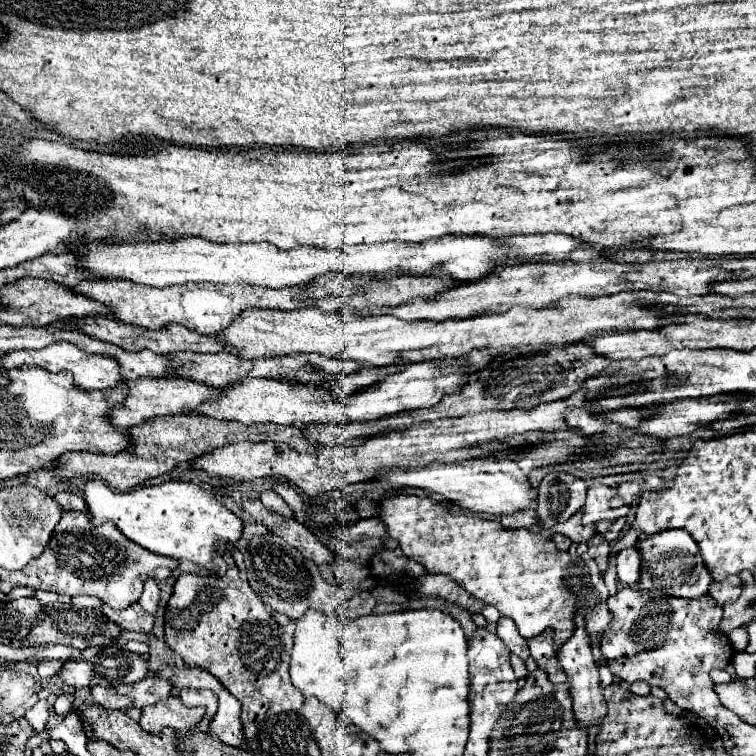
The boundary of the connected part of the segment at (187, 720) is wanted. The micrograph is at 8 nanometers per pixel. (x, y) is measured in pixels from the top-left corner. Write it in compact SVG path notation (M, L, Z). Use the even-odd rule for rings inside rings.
M177 695L163 699L143 709L139 725L149 733L159 733L163 727L171 727L177 733L189 733L203 719L203 707L185 707Z

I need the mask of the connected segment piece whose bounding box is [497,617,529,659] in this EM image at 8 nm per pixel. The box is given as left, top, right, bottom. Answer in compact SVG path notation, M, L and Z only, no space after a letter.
M499 619L497 623L497 637L511 649L511 653L515 653L521 659L529 657L529 647L527 647L527 639L523 639L513 623L513 619Z

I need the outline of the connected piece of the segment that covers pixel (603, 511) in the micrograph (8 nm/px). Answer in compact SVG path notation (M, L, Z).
M593 485L589 491L587 491L587 503L583 507L583 523L589 525L589 523L597 523L597 521L603 521L603 519L609 519L609 521L615 521L623 515L629 513L629 507L623 505L619 509L613 509L609 505L611 497L615 495L615 489L611 487L605 487L605 485Z

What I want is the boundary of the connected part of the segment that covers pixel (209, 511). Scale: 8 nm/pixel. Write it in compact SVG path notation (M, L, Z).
M93 479L85 485L83 499L87 501L95 525L113 521L125 537L141 547L173 559L187 559L207 569L213 567L215 543L237 543L243 533L243 521L215 499L209 483L195 485L185 481L169 481L139 487L127 493L115 493L107 483Z

